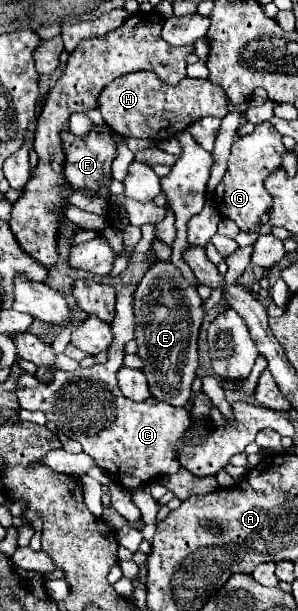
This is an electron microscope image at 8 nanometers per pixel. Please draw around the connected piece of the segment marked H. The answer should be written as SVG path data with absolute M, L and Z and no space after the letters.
M136 71L118 77L100 93L98 109L112 131L122 137L152 139L156 143L174 139L178 133L188 129L194 121L202 117L224 117L228 113L224 91L208 79L186 77L180 85L170 87L160 83L150 71Z

